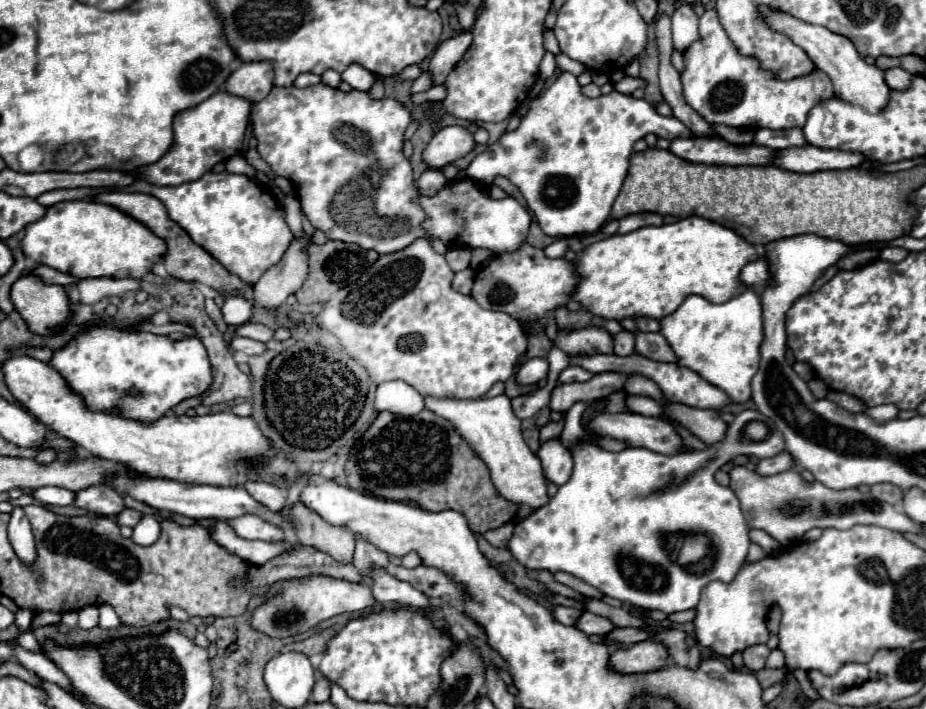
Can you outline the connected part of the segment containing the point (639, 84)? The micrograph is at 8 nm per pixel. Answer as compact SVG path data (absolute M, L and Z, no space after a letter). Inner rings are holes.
M624 76L622 80L618 80L618 82L614 82L614 88L618 90L618 92L634 92L636 88L646 88L646 80L644 78L640 78L640 76Z

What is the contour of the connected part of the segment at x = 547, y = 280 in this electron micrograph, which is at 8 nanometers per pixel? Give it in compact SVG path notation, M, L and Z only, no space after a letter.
M524 244L518 252L500 254L492 260L488 268L482 268L476 274L470 296L486 310L500 310L516 318L524 332L530 332L530 326L542 320L548 312L564 306L568 302L568 290L576 282L576 268L564 258L550 260L542 250Z

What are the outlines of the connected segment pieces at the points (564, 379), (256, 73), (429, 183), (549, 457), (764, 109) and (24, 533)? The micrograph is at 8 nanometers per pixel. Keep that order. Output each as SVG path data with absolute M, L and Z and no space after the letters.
M568 366L560 372L556 386L560 384L570 384L570 382L586 382L588 378L592 378L592 374L588 374L586 370L580 370L580 366Z
M248 62L234 70L226 80L226 92L260 102L272 88L272 66L268 62Z
M424 170L422 172L422 176L418 178L418 182L416 182L416 186L424 192L424 194L434 194L440 186L444 186L446 184L446 178L442 176L442 172L440 170Z
M550 440L540 446L538 458L542 460L544 476L554 482L556 486L562 486L570 474L572 474L572 454L568 448L562 446L560 440Z
M706 10L704 16L700 16L700 38L684 50L680 80L684 100L706 122L734 128L802 128L810 110L834 96L830 78L820 70L784 82L760 70L754 58L740 56L720 26L716 10Z
M14 508L10 514L10 524L8 524L8 538L10 544L16 552L16 556L24 562L24 564L34 564L36 562L36 544L34 544L34 536L32 536L32 528L30 522L24 514L22 508Z

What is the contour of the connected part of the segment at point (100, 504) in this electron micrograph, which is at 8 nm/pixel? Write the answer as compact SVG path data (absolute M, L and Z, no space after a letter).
M90 486L76 494L76 506L100 516L118 516L124 510L124 498L110 486Z

